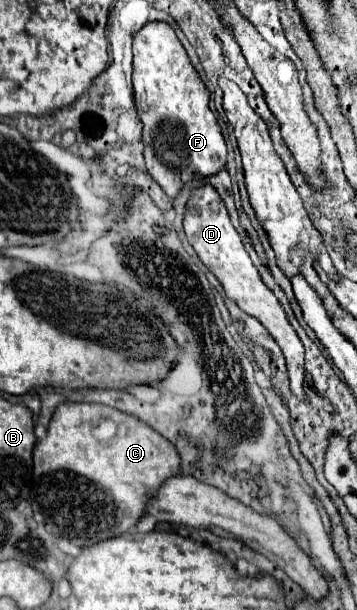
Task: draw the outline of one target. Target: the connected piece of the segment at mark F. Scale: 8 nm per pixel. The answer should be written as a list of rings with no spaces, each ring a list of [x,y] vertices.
[[[148,21],[132,37],[132,55],[132,83],[136,109],[144,127],[146,169],[168,197],[176,197],[184,183],[214,175],[226,165],[226,143],[208,107],[210,93],[168,23]]]

